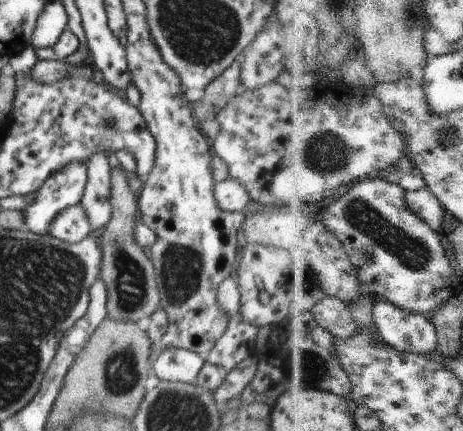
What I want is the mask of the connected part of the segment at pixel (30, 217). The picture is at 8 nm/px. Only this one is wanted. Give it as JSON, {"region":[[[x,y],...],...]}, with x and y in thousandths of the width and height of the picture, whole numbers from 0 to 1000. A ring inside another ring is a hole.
{"region":[[[151,376],[143,390],[108,404],[69,473],[48,490],[56,531],[86,548],[104,541],[125,492],[173,476],[186,427],[188,390],[173,376]]]}

